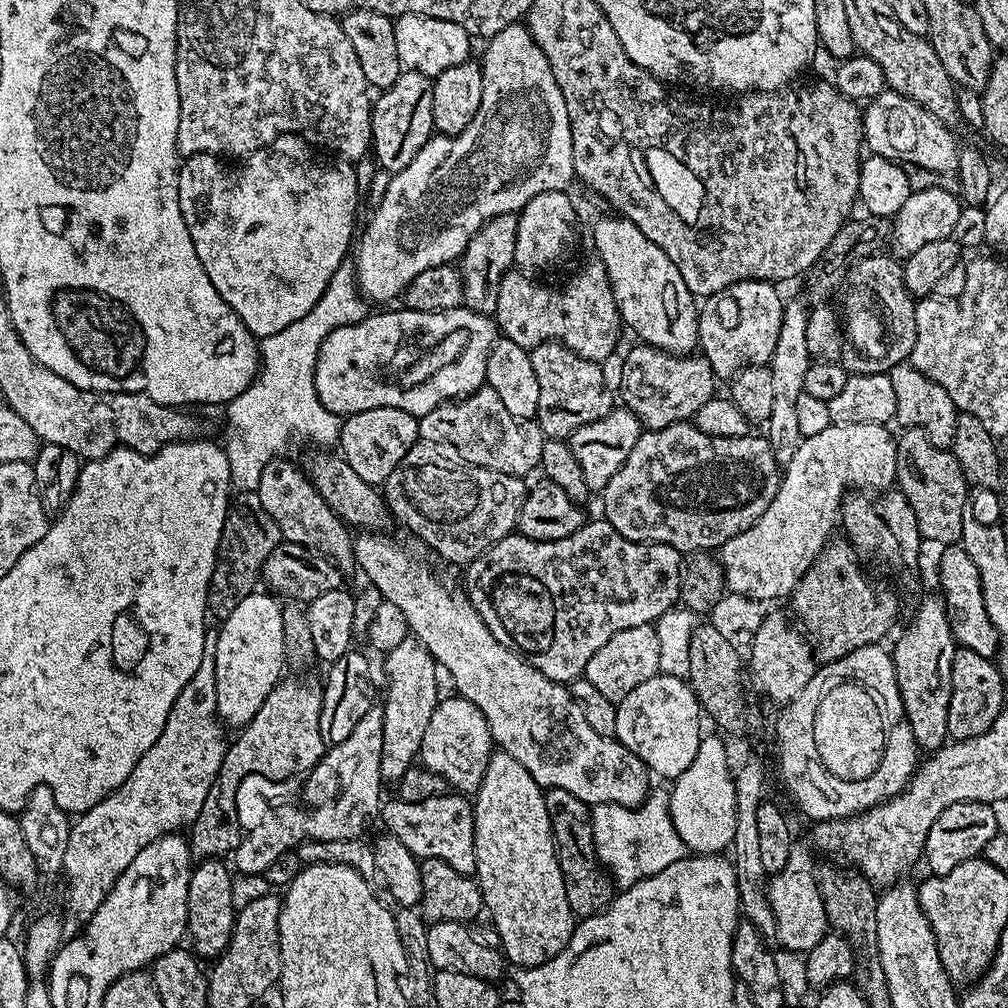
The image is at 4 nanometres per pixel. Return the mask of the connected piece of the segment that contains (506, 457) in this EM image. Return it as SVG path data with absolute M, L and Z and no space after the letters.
M487 386L458 400L440 404L430 410L430 414L419 417L418 423L419 439L438 448L445 458L453 462L521 478L527 477L527 472L535 473L539 469L546 439L544 431L535 419L517 420L506 406L502 406L502 398Z

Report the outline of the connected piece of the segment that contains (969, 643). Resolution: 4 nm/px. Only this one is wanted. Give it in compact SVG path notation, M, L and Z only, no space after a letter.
M948 546L943 552L944 557L940 560L940 584L944 587L942 599L952 621L952 636L959 647L969 648L974 650L974 654L982 654L982 658L992 660L1000 650L1000 635L998 630L994 630L994 622L990 622L990 617L986 614L978 566L974 566L970 554L966 554L962 546Z

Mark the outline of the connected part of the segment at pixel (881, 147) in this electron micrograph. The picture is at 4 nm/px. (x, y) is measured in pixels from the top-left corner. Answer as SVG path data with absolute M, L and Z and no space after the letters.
M885 90L881 96L867 101L862 112L862 123L863 143L869 153L887 160L903 162L908 166L955 173L961 145L956 144L953 133L945 124L938 122L938 118L934 118L934 114L930 114L922 106L910 102L910 98Z

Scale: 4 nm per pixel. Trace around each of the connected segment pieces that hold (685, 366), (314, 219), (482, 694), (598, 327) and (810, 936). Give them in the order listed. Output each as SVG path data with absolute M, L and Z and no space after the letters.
M640 342L628 352L624 360L624 369L620 372L620 396L623 407L639 418L645 429L665 428L671 424L682 424L691 421L706 402L717 395L718 378L712 372L710 362L696 354L676 356L672 352L664 352L660 348L652 348L649 344Z
M279 136L274 142L270 142L264 148L254 150L243 162L225 162L221 157L211 156L209 152L199 152L187 157L180 165L180 177L178 178L178 198L180 199L180 209L182 218L186 218L186 230L190 230L190 238L194 242L194 250L198 250L198 258L210 274L210 282L214 282L214 290L222 294L222 298L238 314L238 318L250 329L253 336L263 338L270 334L278 334L278 330L286 330L290 322L298 322L322 298L330 278L334 278L334 270L345 263L347 254L354 244L354 234L356 228L356 207L360 204L362 189L356 181L355 167L347 160L339 158L333 159L333 164L328 160L323 160L321 153L313 145L309 144L302 136Z
M360 534L355 537L355 558L359 571L364 571L368 578L367 583L377 587L381 591L384 600L394 602L394 606L398 606L398 610L402 610L402 614L406 614L406 622L408 623L408 631L415 639L419 640L424 648L436 661L441 669L448 671L448 676L452 679L452 684L459 695L465 696L470 702L474 702L474 706L478 706L478 710L482 710L482 714L486 718L486 722L490 726L490 734L492 735L493 745L499 751L510 754L514 758L518 758L518 762L522 762L522 766L526 766L526 770L530 770L530 778L534 778L534 782L538 782L541 788L547 790L550 788L561 788L562 790L570 790L570 794L574 794L574 798L582 798L582 802L589 806L594 804L617 804L618 806L626 806L627 808L639 808L650 795L650 787L648 788L648 779L650 773L645 764L632 753L625 744L621 744L619 740L610 737L602 737L586 722L583 710L574 697L572 697L569 689L565 685L554 682L550 678L546 678L535 668L533 664L528 663L523 656L519 656L516 652L510 651L506 646L502 646L502 642L498 642L498 638L494 638L494 634L490 634L490 630L480 621L480 615L473 612L471 607L462 605L456 601L456 596L436 577L436 572L428 564L423 564L420 560L415 560L412 556L404 553L404 548L400 544L395 544L390 537L384 536L388 534Z
M593 262L586 265L565 282L564 289L543 288L528 276L531 275L510 270L500 280L494 313L499 331L529 350L547 340L558 340L582 358L604 362L620 340L622 321L603 264Z
M800 842L793 843L790 862L786 862L786 866L782 866L782 870L767 881L766 891L770 906L774 910L776 936L781 946L801 954L811 952L814 946L818 946L818 942L822 942L822 938L826 935L826 928L822 923L820 888L816 885L812 856L800 845Z

